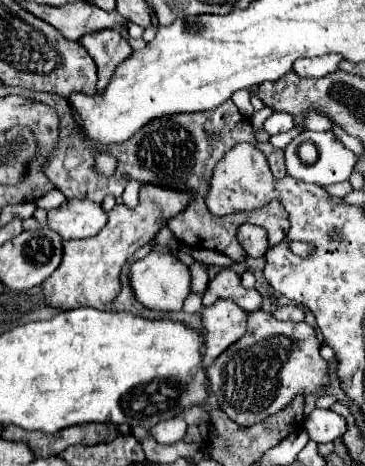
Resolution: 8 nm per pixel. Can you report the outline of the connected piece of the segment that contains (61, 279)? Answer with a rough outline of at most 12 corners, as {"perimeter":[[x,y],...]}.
{"perimeter":[[143,185],[99,235],[63,243],[43,281],[47,307],[99,311],[125,261],[191,195]]}

